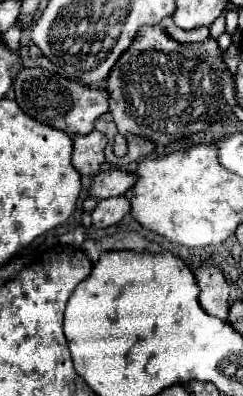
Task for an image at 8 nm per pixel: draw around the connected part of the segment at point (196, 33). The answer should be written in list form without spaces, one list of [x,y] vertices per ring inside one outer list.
[[[172,17],[164,19],[162,23],[164,23],[164,27],[166,27],[168,35],[170,35],[172,39],[180,41],[180,43],[194,43],[194,41],[204,41],[204,39],[208,37],[208,27],[200,27],[200,29],[184,31],[184,29],[180,29],[180,27],[176,27],[176,25],[174,25]]]

